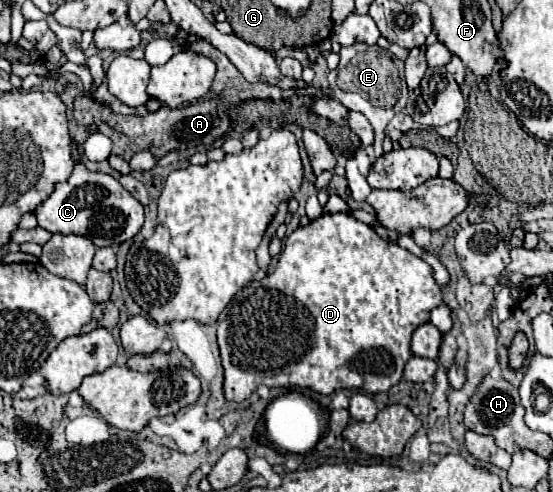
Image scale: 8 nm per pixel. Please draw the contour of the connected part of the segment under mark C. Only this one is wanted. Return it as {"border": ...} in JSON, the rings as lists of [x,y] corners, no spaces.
{"border":[[[71,141],[71,153],[75,157],[75,169],[67,183],[59,183],[51,197],[35,209],[39,227],[51,233],[77,233],[89,237],[95,247],[119,247],[127,239],[135,237],[143,227],[143,205],[121,187],[117,179],[105,173],[93,173],[79,161],[77,143]]]}

